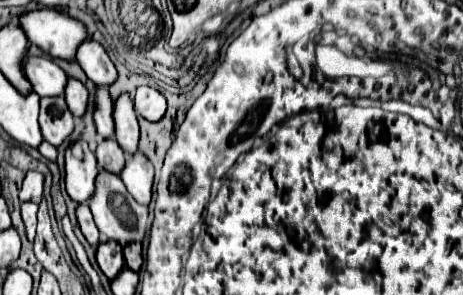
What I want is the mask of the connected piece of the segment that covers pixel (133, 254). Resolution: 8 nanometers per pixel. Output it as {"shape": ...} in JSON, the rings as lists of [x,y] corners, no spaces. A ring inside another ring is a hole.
{"shape":[[[140,243],[124,245],[124,259],[126,259],[126,267],[132,267],[134,271],[138,271],[140,265],[142,265],[142,247],[140,247]]]}

